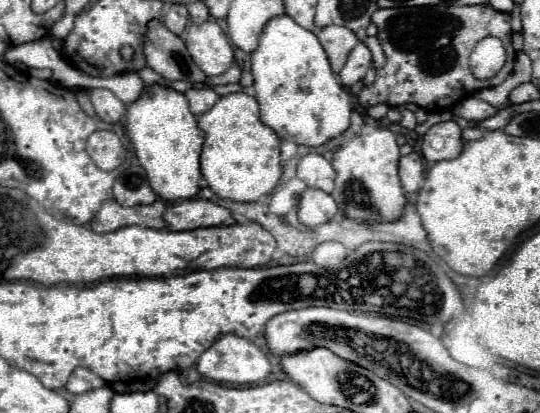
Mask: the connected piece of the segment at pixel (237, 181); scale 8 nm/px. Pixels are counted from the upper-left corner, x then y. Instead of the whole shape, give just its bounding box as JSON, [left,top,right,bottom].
[199,92,281,202]

